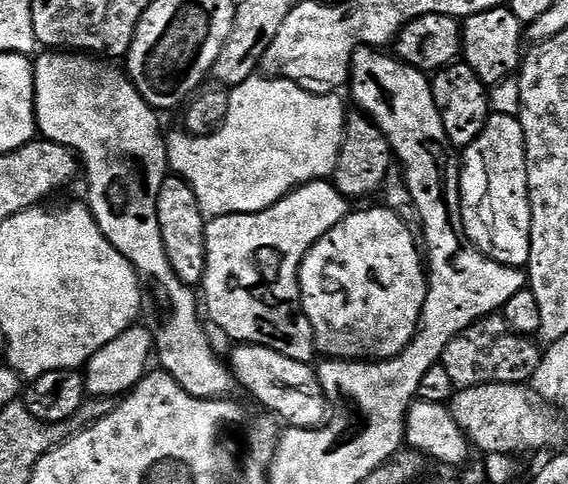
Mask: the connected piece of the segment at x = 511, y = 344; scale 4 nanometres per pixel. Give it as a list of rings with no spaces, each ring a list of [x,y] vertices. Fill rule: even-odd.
[[[501,315],[481,317],[472,323],[460,335],[448,343],[440,364],[458,389],[480,387],[488,383],[505,385],[526,385],[533,382],[536,371],[542,362],[543,350],[538,349],[539,342],[534,337],[525,337],[512,327]]]

